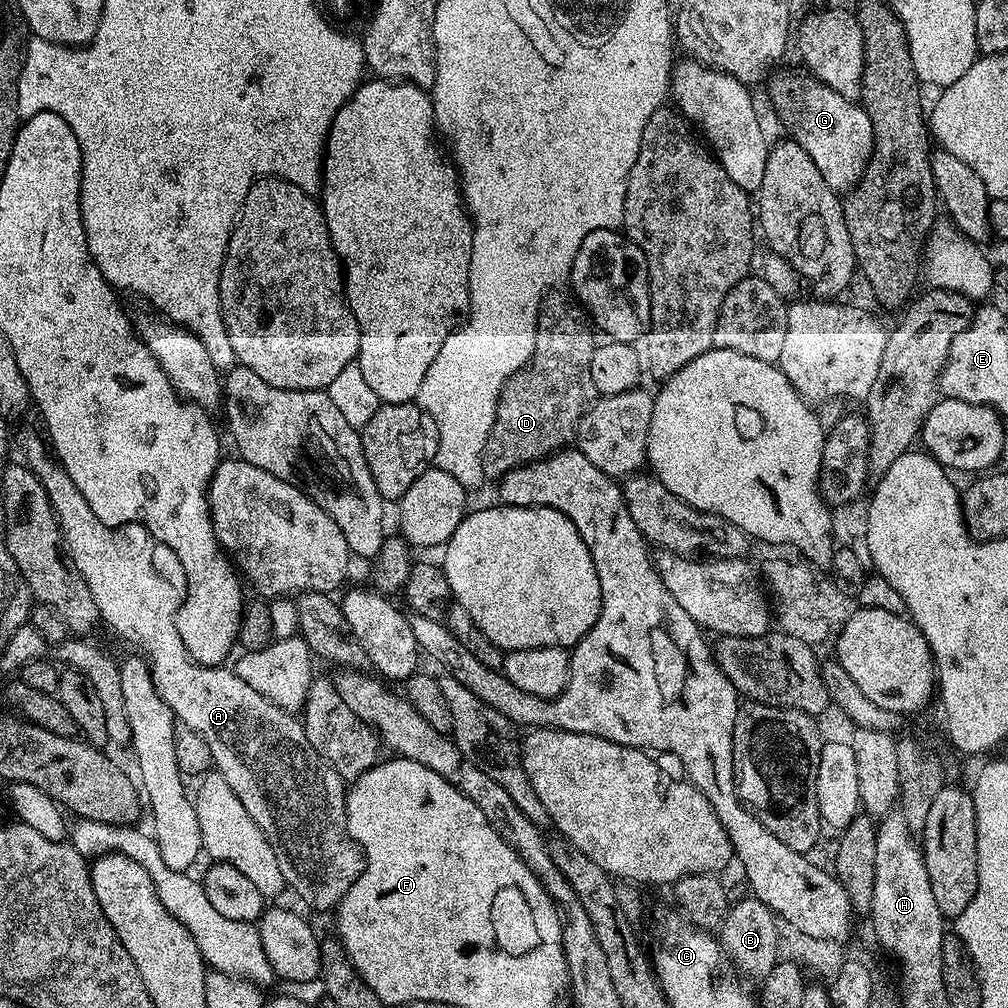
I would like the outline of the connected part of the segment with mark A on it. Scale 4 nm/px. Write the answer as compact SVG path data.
M32 436L25 442L22 460L36 475L38 482L42 482L50 498L50 506L60 523L60 538L67 559L78 570L86 586L90 586L90 594L94 594L94 606L98 606L101 621L105 625L108 623L130 647L141 652L137 653L152 672L152 687L170 706L177 721L198 730L198 734L206 738L215 771L226 778L226 786L238 794L238 800L242 806L246 806L250 818L254 818L256 825L274 846L285 885L289 889L292 887L310 907L331 913L364 869L364 853L348 835L346 781L325 764L314 746L310 746L303 723L293 713L274 706L270 698L262 698L262 694L246 686L246 682L242 682L231 667L201 664L190 655L176 625L176 588L156 569L157 541L141 524L119 528L106 526L106 522L102 522L98 514L90 510L90 502L82 498L82 490L74 486L70 474L66 474L63 466L54 459L49 445L41 440Z

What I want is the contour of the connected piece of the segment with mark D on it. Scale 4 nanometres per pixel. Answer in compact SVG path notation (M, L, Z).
M564 290L553 291L544 297L536 329L536 349L531 362L521 372L514 373L504 384L496 411L496 421L484 447L485 477L507 477L523 464L533 464L535 460L544 460L553 452L567 449L575 441L576 427L580 425L581 418L597 399L598 389L594 386L594 378L590 374L590 362L598 346L598 340L592 337L593 325L587 311L567 291L560 291Z

